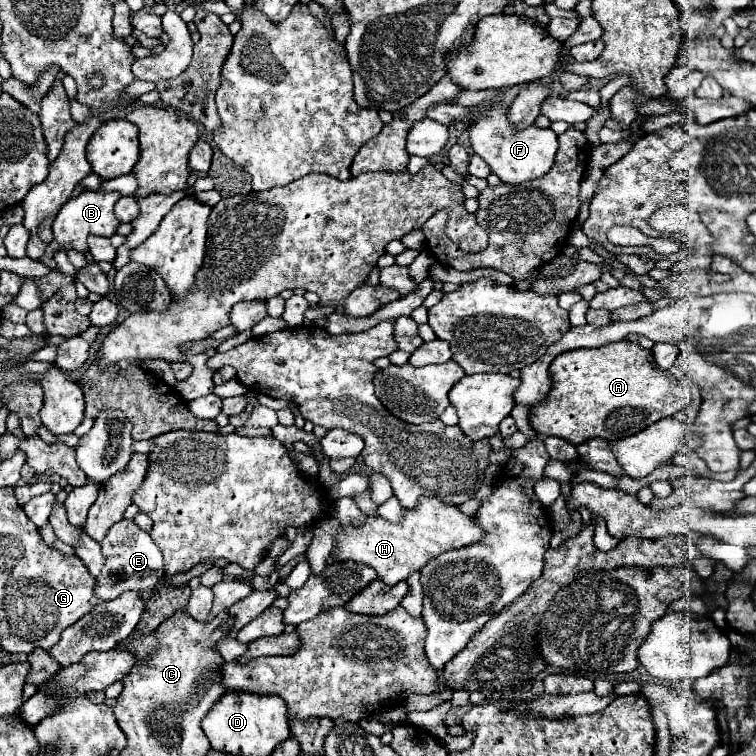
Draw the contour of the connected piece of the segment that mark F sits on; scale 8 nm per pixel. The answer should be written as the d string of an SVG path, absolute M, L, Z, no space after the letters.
M491 102L477 108L473 116L473 124L469 124L467 128L473 152L489 164L491 172L497 174L501 182L507 182L507 184L521 184L547 174L549 168L553 166L555 152L559 146L557 134L551 128L537 128L535 124L523 130L517 130L509 122L507 110L509 106L503 102Z

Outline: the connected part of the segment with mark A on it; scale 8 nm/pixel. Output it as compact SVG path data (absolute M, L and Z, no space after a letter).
M629 340L563 352L551 362L549 374L553 376L553 390L541 406L533 406L529 424L537 434L557 436L573 446L591 438L615 442L633 436L691 402L689 390L677 388L675 376L657 368L651 350Z

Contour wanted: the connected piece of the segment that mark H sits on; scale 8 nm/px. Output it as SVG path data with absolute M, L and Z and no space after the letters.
M421 498L413 510L403 510L403 518L397 524L391 524L381 516L367 516L363 524L343 526L335 536L331 556L335 560L359 560L371 566L385 584L395 586L411 572L421 570L431 558L447 550L475 544L481 538L483 530L457 506L445 504L437 498Z

